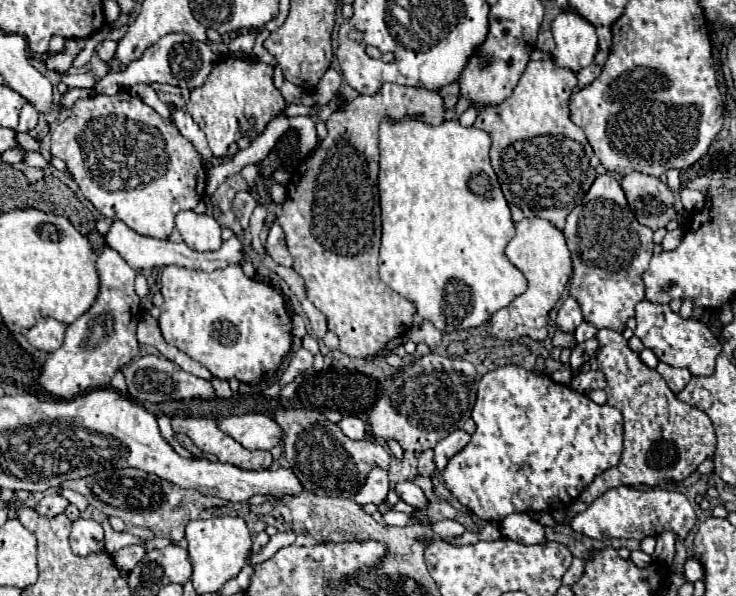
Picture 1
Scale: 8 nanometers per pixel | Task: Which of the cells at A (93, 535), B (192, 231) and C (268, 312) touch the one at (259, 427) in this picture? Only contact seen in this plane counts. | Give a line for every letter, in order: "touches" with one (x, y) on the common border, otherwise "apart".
A: apart
B: apart
C: apart

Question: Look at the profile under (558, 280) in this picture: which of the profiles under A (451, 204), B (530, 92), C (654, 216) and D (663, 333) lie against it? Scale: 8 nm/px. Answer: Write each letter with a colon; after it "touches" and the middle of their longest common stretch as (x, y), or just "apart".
A: touches (518, 270)
B: touches (541, 218)
C: apart
D: apart

